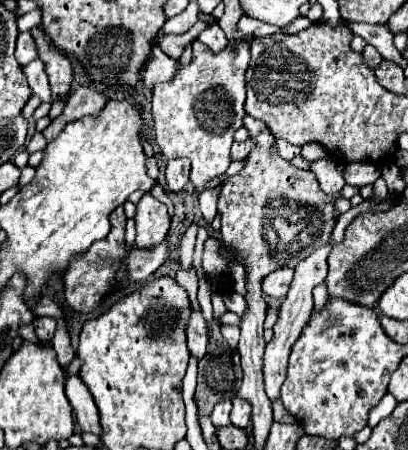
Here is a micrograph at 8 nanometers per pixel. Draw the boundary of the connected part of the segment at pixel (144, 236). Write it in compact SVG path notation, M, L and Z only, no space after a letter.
M145 193L137 203L135 227L137 227L135 247L157 245L167 237L167 231L169 231L167 207L151 193Z

